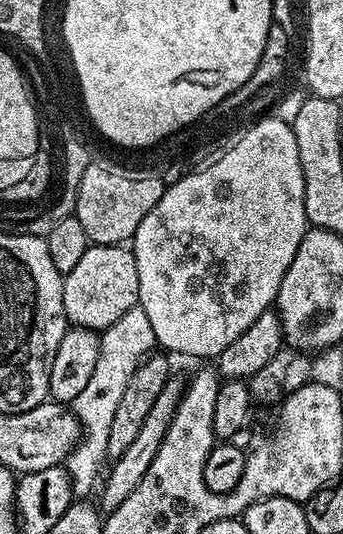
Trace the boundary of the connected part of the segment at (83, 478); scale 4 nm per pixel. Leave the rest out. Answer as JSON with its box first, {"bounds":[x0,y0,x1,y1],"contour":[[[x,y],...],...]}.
{"bounds":[65,307,155,498],"contour":[[[136,307],[125,311],[125,315],[121,315],[121,319],[117,319],[117,323],[102,330],[99,339],[97,367],[93,371],[88,385],[81,390],[81,395],[77,395],[77,399],[73,403],[74,415],[85,434],[85,445],[87,441],[87,449],[75,448],[65,462],[67,474],[71,477],[71,491],[76,498],[86,498],[87,492],[91,488],[93,488],[92,490],[96,488],[97,482],[104,472],[105,462],[108,460],[109,427],[113,423],[113,415],[117,411],[121,395],[124,393],[130,377],[155,348],[153,326],[141,308]]]}

